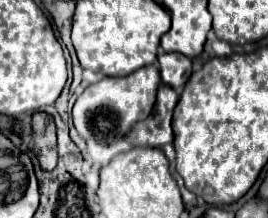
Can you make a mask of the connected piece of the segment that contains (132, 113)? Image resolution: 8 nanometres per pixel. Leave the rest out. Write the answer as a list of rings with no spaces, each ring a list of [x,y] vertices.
[[[146,66],[140,68],[124,78],[120,76],[106,76],[96,84],[90,84],[84,94],[76,100],[72,108],[72,120],[78,134],[88,140],[104,140],[104,142],[116,142],[128,136],[132,126],[140,122],[142,118],[148,118],[152,114],[154,102],[156,102],[156,90],[160,86],[160,74],[158,66]]]

